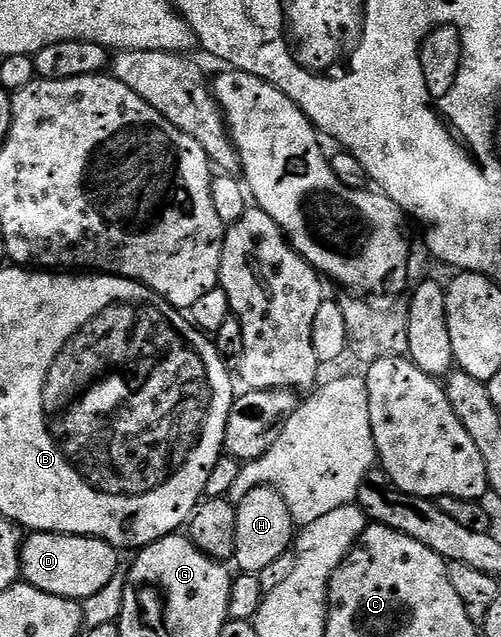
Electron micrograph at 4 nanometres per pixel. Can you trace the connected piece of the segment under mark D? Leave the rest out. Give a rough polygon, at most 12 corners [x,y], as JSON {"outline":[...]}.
{"outline":[[34,532],[23,583],[82,602],[110,586],[121,553],[92,536]]}

